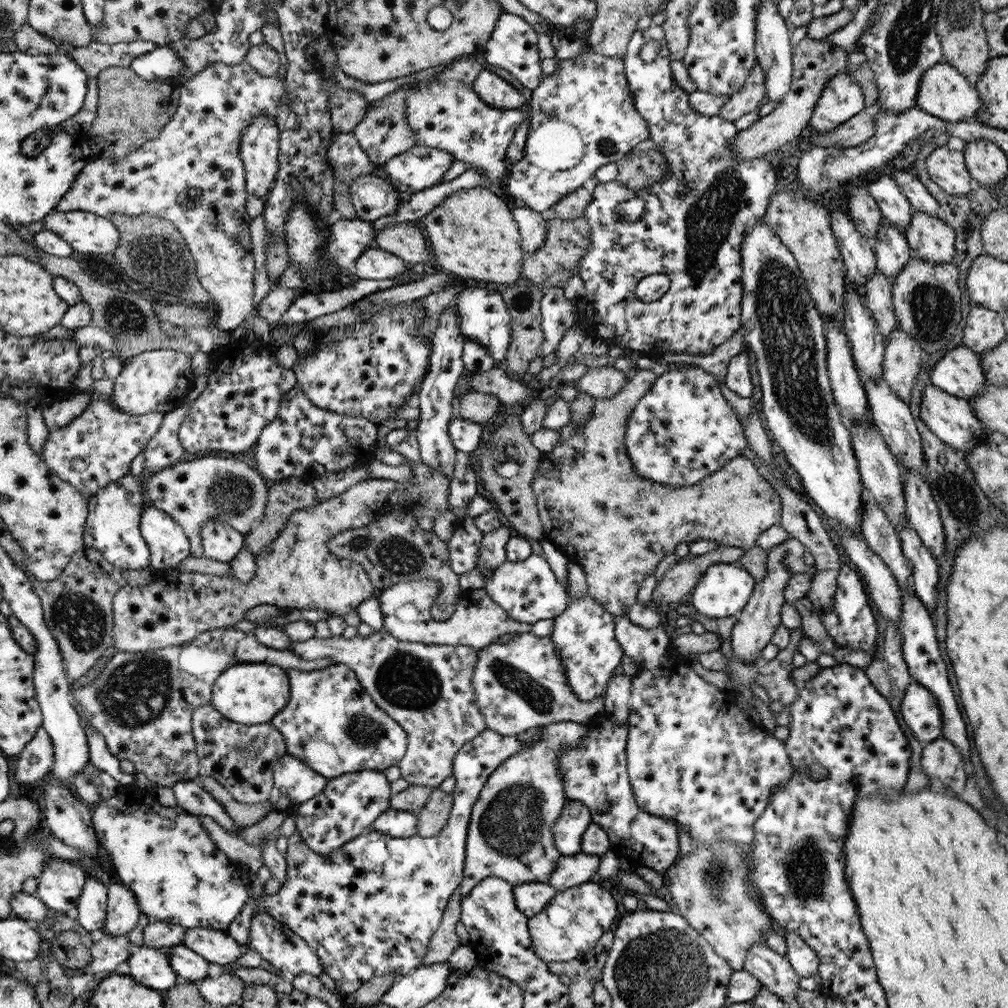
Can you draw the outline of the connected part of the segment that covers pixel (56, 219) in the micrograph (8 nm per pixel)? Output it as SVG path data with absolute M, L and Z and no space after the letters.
M54 211L43 219L43 224L44 230L58 233L72 250L86 255L112 254L120 243L120 232L114 222L91 212Z

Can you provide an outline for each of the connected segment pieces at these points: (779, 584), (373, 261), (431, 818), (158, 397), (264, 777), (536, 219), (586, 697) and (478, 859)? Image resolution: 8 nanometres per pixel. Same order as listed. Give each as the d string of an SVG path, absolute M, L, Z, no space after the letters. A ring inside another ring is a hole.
M792 536L786 542L769 549L768 574L762 582L755 582L752 596L744 609L741 610L742 614L740 613L740 617L731 632L730 644L732 644L734 658L738 658L741 662L750 662L750 664L761 658L764 646L770 642L778 624L782 622L782 606L787 603L784 590L788 580L795 573L808 573L812 578L818 574L815 566L807 566L804 563L804 552L805 546Z
M376 246L366 250L355 262L356 275L360 279L393 279L410 268L399 256L378 249Z
M434 788L426 804L417 812L418 831L416 835L421 837L438 835L446 827L453 804L453 792L446 794L439 788Z
M170 348L147 350L124 360L124 367L115 378L112 394L108 398L122 411L132 415L148 412L166 414L184 402L194 376L190 356Z
M210 702L198 706L191 721L200 765L199 775L214 778L237 801L261 803L270 800L274 768L287 754L287 741L283 733L271 722L247 725L228 720Z
M526 206L512 208L511 211L519 227L524 252L526 255L534 254L546 240L548 223L543 214Z
M586 595L578 599L568 596L566 609L554 619L554 631L550 635L554 654L560 656L568 685L578 700L588 703L600 695L604 696L608 681L619 671L623 650L615 639L615 628L613 614Z
M562 721L557 723L552 723L549 725L542 725L539 728L542 730L542 735L540 735L540 739L536 739L536 741L532 741L530 745L526 745L526 747L522 747L518 753L508 757L492 774L488 777L486 784L482 786L482 790L480 790L480 794L478 796L478 800L474 803L472 808L472 812L470 812L470 824L468 824L468 832L466 838L466 858L464 863L463 870L463 881L460 883L460 894L462 894L462 899L465 896L470 894L470 890L476 886L476 884L480 884L482 880L488 879L491 877L500 878L509 882L510 884L519 885L525 882L536 881L539 883L546 883L548 879L550 879L550 875L554 873L554 867L556 867L556 863L558 863L558 858L560 858L560 852L556 850L556 846L554 846L554 840L552 840L552 824L556 821L556 817L560 815L560 811L562 811L562 807L564 807L564 803L568 800L566 798L566 794L564 794L564 778L562 778L562 774L560 774L560 768L558 768L558 755L560 755L560 751L564 749L564 747L576 747L578 743L580 743L580 739L582 737L586 737L586 733L588 733L588 728L586 728L584 723L575 723L572 721Z

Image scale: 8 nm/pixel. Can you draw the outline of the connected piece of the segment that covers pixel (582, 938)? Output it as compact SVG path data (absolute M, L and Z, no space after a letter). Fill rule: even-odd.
M588 881L558 891L538 915L528 920L528 933L534 953L544 962L568 962L595 948L600 938L617 922L618 902L614 896L599 883Z

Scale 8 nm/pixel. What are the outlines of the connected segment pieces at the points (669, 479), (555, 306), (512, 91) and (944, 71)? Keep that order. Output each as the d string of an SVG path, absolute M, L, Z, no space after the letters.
M696 366L668 370L655 378L650 390L638 399L628 417L624 445L637 476L679 488L695 486L706 476L720 471L730 460L743 456L744 450L751 448L736 411L724 399L715 376Z
M548 287L542 297L540 318L544 341L540 343L538 357L545 357L557 350L564 334L576 319L575 305L566 297L562 287Z
M483 68L473 83L473 90L480 99L492 107L501 109L521 108L528 96L506 82L489 69Z
M943 60L938 62L938 64L934 64L932 68L928 68L922 74L922 78L916 107L951 123L960 123L964 118L975 118L976 112L982 106L982 100L979 93L970 86L967 78L962 76L958 68L954 68L954 66Z

